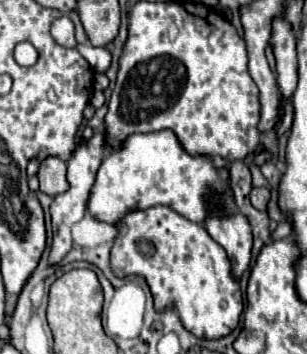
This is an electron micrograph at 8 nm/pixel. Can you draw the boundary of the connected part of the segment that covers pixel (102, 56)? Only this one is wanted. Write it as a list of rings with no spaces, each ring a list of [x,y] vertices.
[[[85,42],[85,44],[77,44],[77,50],[93,66],[95,72],[105,74],[109,70],[109,66],[111,66],[111,52],[105,46],[93,46],[93,44]]]

